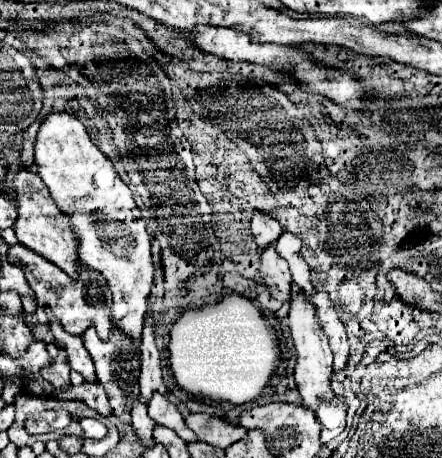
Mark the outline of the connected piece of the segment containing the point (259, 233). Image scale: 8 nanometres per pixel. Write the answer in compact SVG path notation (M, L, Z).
M254 209L252 235L254 235L258 247L268 247L268 243L274 243L280 237L280 231L282 231L280 223L268 211Z

